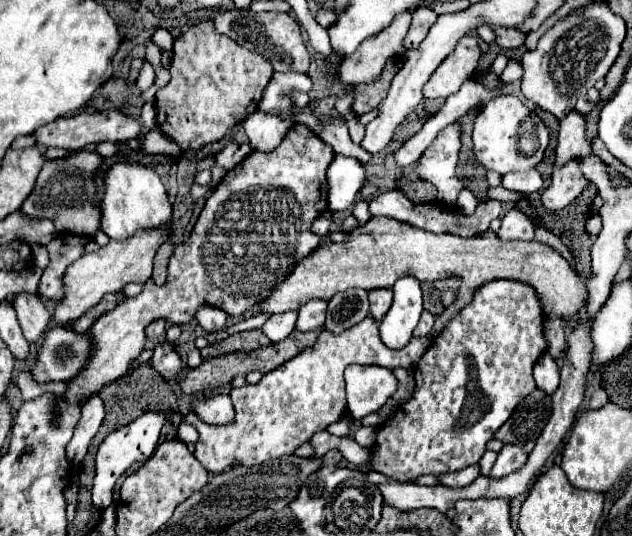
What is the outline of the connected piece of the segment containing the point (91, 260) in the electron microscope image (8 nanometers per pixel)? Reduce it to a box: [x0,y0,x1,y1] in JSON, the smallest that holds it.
[55,226,171,324]

